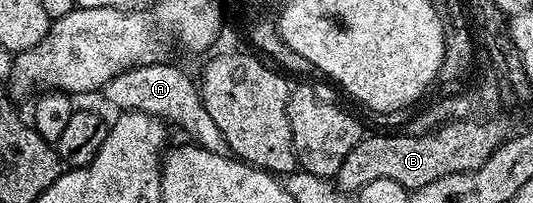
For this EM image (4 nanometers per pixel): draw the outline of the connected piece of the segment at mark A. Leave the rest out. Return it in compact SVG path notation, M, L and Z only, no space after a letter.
M173 62L141 64L138 68L128 68L104 84L103 94L117 110L160 116L170 125L178 124L197 147L211 150L211 154L230 155L227 138L223 138L223 130L219 130L211 114L207 114L207 106L201 100L194 77L192 80L183 69L176 68Z

